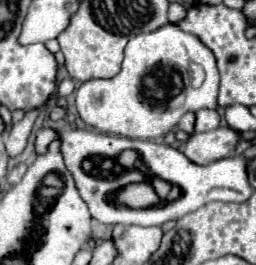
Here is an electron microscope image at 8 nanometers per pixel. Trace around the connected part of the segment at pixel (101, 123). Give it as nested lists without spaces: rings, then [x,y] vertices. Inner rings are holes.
[[[168,22],[156,32],[138,34],[128,40],[122,68],[114,78],[82,82],[76,90],[76,110],[84,124],[92,126],[96,132],[154,140],[174,130],[178,120],[186,112],[196,112],[200,108],[216,108],[218,84],[220,76],[212,50],[198,36],[188,34],[178,24]],[[192,62],[200,64],[206,74],[204,84],[198,90],[192,90],[192,72],[188,70]],[[144,76],[148,76],[148,90],[142,84]],[[180,94],[184,96],[184,102],[174,104],[176,96]],[[138,120],[142,120],[144,124],[136,124]]]

